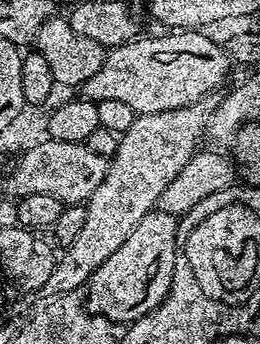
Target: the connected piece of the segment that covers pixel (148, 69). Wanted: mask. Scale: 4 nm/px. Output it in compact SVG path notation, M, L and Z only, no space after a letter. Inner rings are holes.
M177 29L172 33L161 33L154 39L138 37L122 47L112 48L103 61L99 73L91 73L79 91L92 103L99 101L124 101L138 115L163 113L164 110L177 110L181 106L191 105L200 99L210 96L220 85L225 74L231 68L231 59L226 48L220 43L209 41L199 29Z

